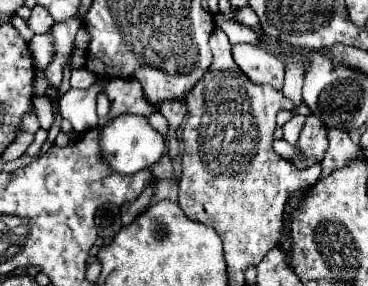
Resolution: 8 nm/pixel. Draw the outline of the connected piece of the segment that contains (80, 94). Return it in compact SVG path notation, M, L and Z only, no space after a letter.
M95 82L87 90L73 90L71 88L69 92L65 92L61 96L61 102L59 102L61 118L69 120L77 134L97 128L99 118L95 114L95 98L99 92L101 92L101 84Z

